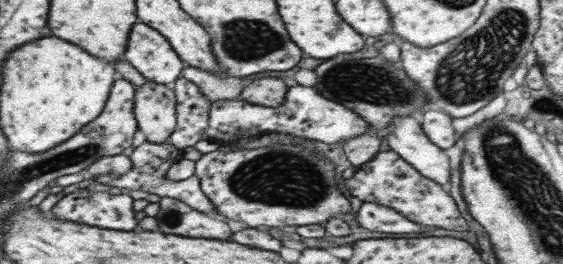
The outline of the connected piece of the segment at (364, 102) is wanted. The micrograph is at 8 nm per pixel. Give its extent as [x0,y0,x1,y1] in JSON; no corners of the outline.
[314,55,432,167]

